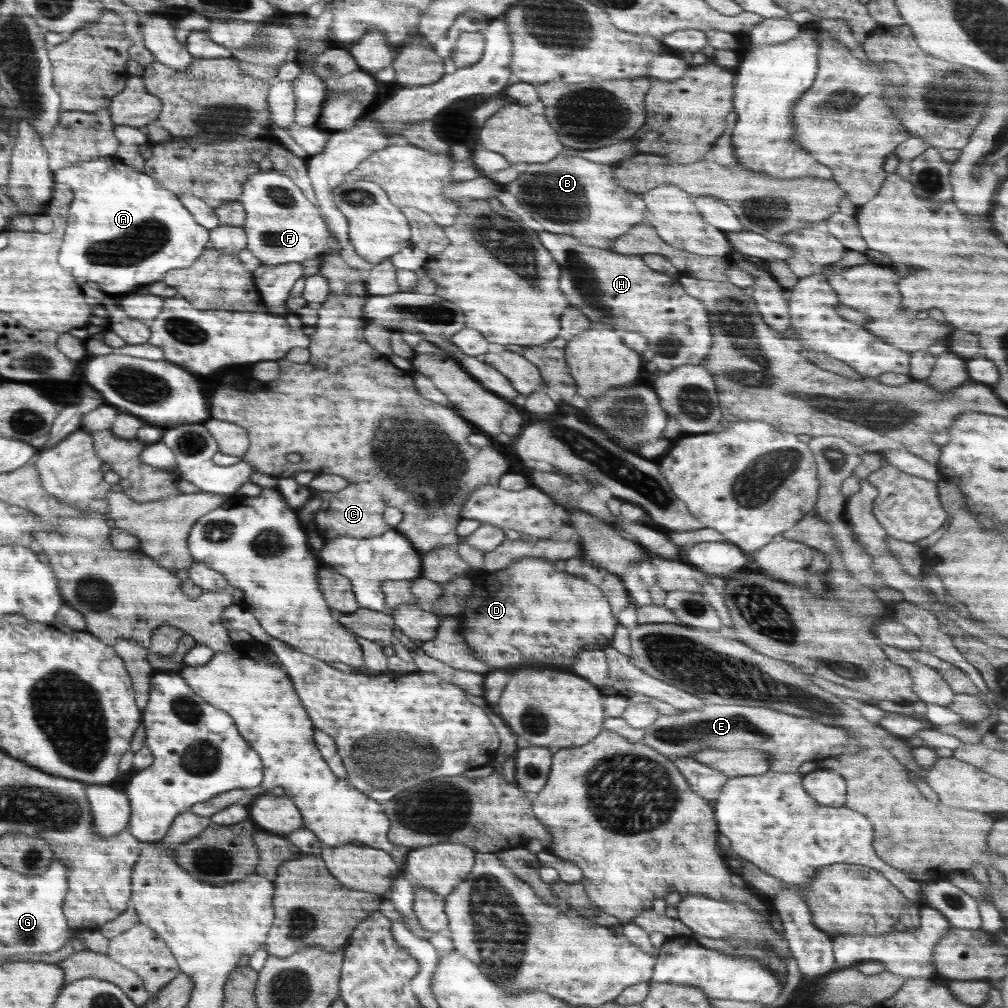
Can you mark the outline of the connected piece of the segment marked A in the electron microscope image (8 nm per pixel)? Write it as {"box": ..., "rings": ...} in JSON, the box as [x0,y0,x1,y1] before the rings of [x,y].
{"box":[56,155,209,292],"rings":[[[116,155],[77,162],[57,170],[56,182],[70,186],[74,200],[70,202],[70,230],[66,230],[66,246],[62,246],[62,267],[70,270],[78,282],[98,282],[104,292],[128,292],[134,286],[158,282],[172,268],[188,268],[209,243],[209,230],[198,224],[179,196],[162,186],[152,175],[136,171],[127,160]]]}

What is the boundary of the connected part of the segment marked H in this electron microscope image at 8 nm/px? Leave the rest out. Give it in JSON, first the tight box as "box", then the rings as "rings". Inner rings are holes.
{"box":[538,232,710,373],"rings":[[[538,232],[542,246],[556,256],[556,262],[560,264],[560,288],[566,294],[566,300],[576,306],[586,318],[600,324],[612,324],[618,330],[628,332],[640,332],[648,338],[650,352],[654,352],[652,362],[658,370],[669,373],[682,365],[695,365],[708,354],[710,350],[710,320],[706,314],[706,308],[702,308],[702,302],[696,298],[690,298],[676,276],[666,276],[656,270],[650,270],[640,256],[624,256],[608,250],[590,248],[576,238],[564,236],[564,234],[550,234],[550,232]]]}

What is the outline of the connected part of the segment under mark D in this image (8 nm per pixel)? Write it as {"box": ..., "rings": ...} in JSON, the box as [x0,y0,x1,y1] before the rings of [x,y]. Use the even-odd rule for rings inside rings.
{"box":[462,558,618,670],"rings":[[[524,558],[510,568],[492,572],[494,586],[488,582],[488,576],[480,576],[474,584],[474,590],[468,600],[468,608],[462,612],[464,632],[468,646],[480,656],[490,670],[506,670],[520,666],[570,666],[576,660],[576,654],[582,652],[584,644],[611,643],[614,631],[618,626],[617,617],[612,614],[610,604],[602,592],[588,584],[586,580],[574,578],[566,572],[554,570],[552,564],[540,558]]]}

